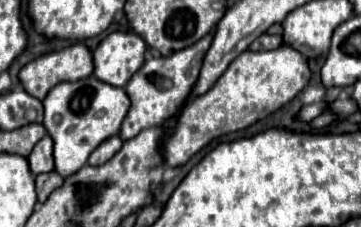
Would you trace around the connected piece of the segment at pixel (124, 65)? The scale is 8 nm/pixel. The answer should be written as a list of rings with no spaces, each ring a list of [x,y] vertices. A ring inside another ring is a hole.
[[[114,31],[94,51],[94,75],[104,83],[124,87],[142,67],[146,41],[134,31]]]

